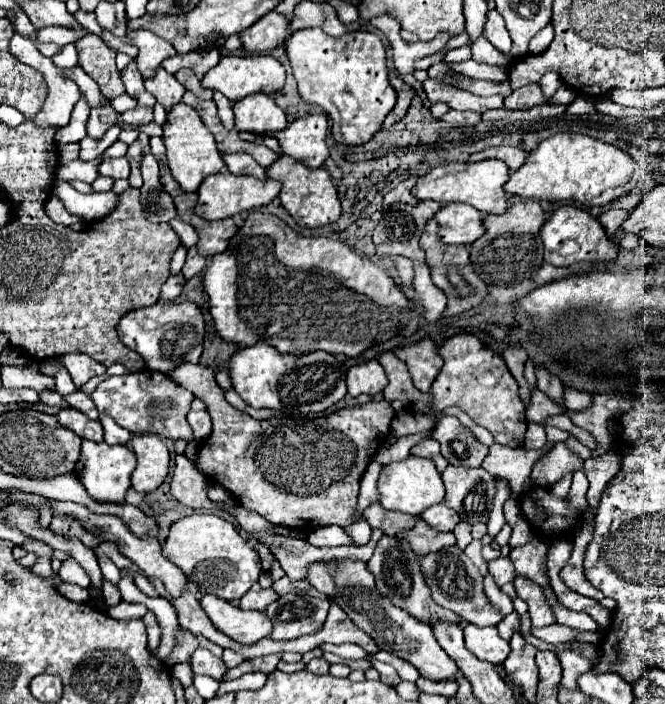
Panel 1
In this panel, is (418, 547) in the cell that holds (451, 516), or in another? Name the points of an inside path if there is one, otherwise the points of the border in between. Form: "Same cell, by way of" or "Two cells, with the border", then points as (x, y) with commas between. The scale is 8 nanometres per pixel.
Two cells, with the border (420, 517), (421, 519), (424, 519), (431, 527), (433, 527), (433, 529), (438, 529), (439, 531), (444, 532), (453, 532)

